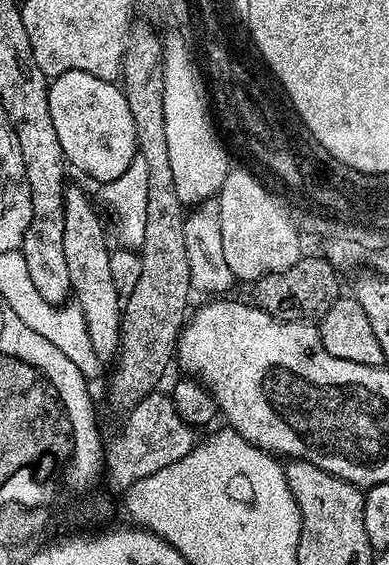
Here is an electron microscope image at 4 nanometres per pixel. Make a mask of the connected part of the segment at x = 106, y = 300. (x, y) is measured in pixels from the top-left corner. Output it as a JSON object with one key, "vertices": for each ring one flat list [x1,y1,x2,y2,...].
{"vertices":[[74,184,64,192,64,257,68,259,68,280,76,295,76,305,82,311,82,323,86,325,88,340,94,355,100,360,113,359,118,352,122,331,123,299,116,292,110,267,111,243,106,243,108,226,102,223,90,198]]}

